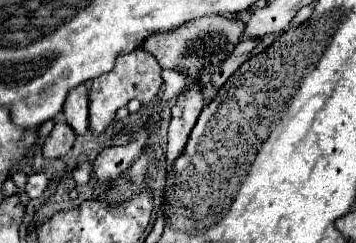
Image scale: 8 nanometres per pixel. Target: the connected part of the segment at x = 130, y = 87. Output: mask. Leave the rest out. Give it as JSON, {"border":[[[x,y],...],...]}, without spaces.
{"border":[[[137,46],[131,54],[121,54],[117,58],[117,64],[111,72],[101,74],[99,78],[89,82],[89,126],[93,134],[103,132],[115,118],[115,112],[121,106],[127,106],[129,100],[137,98],[141,104],[149,104],[157,98],[159,90],[163,86],[161,78],[161,66],[143,50],[143,46]]]}

